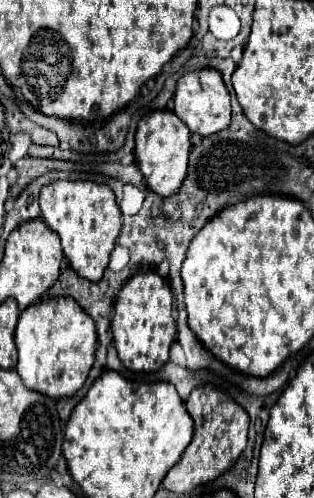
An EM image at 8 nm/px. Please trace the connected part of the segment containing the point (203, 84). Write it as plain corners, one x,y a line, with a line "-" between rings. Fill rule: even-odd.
189,71
179,77
175,89
175,113
195,135
211,135
221,131
231,121
231,95
219,71

